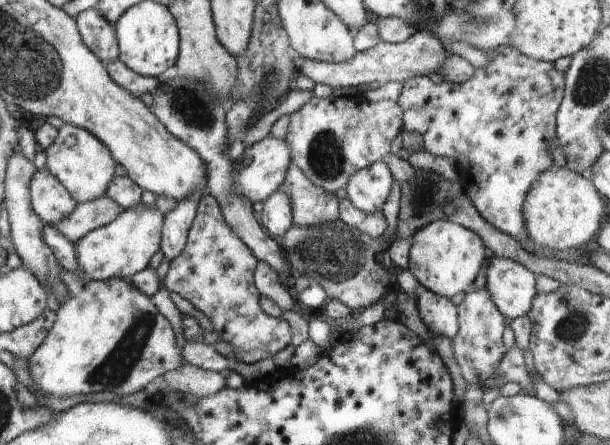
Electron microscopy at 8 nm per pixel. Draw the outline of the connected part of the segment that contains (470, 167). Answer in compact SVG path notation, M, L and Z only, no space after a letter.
M498 47L486 52L489 62L485 67L474 69L471 79L462 84L437 83L432 76L415 76L402 84L398 97L403 110L403 129L423 135L424 147L434 156L451 158L457 163L459 173L463 173L468 184L465 192L477 211L499 231L525 240L543 257L586 262L586 256L577 257L575 250L557 252L537 246L526 234L522 203L537 179L537 176L554 165L548 152L548 143L556 135L556 113L564 96L564 73L555 69L554 62L544 62L528 58L517 48Z

